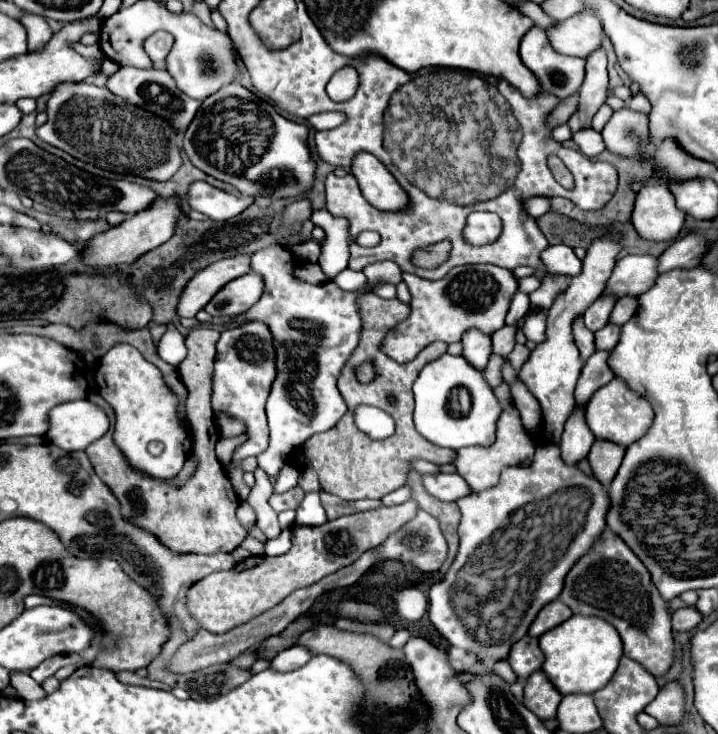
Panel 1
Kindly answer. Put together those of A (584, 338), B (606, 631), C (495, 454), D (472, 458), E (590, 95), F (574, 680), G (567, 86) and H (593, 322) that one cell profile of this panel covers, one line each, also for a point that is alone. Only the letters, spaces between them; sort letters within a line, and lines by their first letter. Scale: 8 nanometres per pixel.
A
B F
C D
E
G
H

